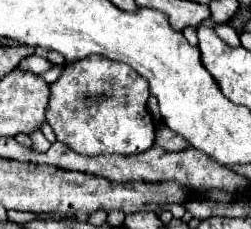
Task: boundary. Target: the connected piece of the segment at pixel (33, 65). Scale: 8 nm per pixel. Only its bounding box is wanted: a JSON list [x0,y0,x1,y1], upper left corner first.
[20,55,52,75]

